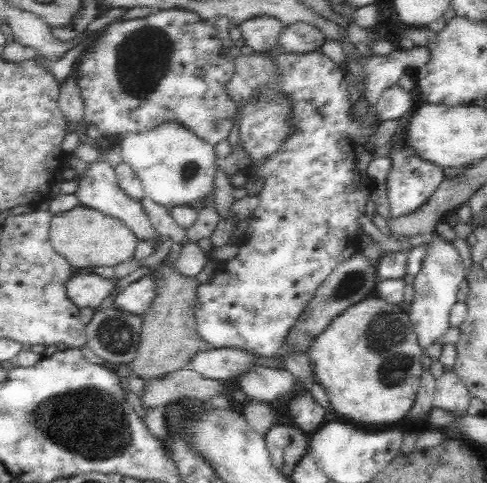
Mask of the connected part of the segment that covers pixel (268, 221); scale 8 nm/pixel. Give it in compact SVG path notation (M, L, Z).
M317 49L314 52L309 53L293 53L286 52L283 55L273 56L275 62L279 64L279 70L281 70L280 81L274 86L274 91L278 95L284 95L289 97L293 104L293 115L291 115L291 122L293 122L293 135L283 143L283 147L279 147L279 153L275 153L273 157L269 157L265 161L265 165L254 173L253 178L263 177L265 178L265 185L258 193L260 202L255 211L251 213L251 224L247 229L247 232L242 237L242 242L238 242L239 252L231 260L219 262L213 265L212 279L208 283L200 284L197 288L196 304L195 304L195 319L196 330L205 343L209 344L210 348L221 347L237 347L245 349L249 352L253 352L257 356L273 357L281 351L283 343L291 327L295 327L295 321L301 317L305 307L309 305L317 287L329 277L329 274L341 263L344 259L350 257L351 254L359 250L362 245L362 238L368 237L373 241L381 241L381 237L388 237L379 231L371 221L371 216L365 213L365 202L369 194L372 193L375 185L373 178L367 174L368 163L377 157L377 153L369 153L366 150L366 139L374 132L374 129L381 121L378 109L376 107L369 107L369 113L366 117L366 126L361 130L356 120L353 122L349 118L349 105L350 105L350 93L347 87L347 81L345 81L345 73L339 70L335 63L331 59L327 58L322 52Z

